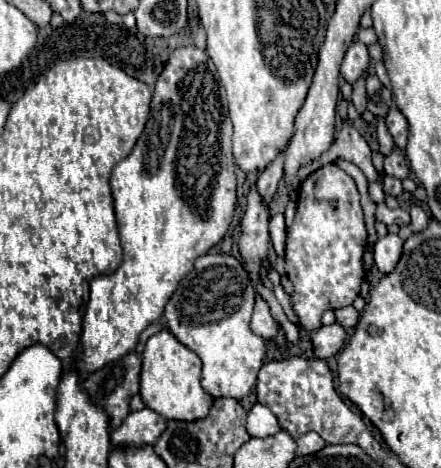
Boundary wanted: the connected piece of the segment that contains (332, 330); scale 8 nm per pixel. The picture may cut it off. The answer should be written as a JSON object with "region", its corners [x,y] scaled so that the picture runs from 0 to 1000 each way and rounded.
{"region":[[[771,692],[753,697],[726,697],[717,709],[707,709],[707,739],[712,739],[712,761],[726,769],[739,769],[757,761],[785,722],[785,705]]]}

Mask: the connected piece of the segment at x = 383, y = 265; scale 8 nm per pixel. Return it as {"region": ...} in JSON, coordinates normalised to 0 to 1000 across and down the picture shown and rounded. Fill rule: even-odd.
{"region":[[[875,500],[848,521],[848,560],[866,585],[884,585],[912,543],[912,513],[898,500]]]}

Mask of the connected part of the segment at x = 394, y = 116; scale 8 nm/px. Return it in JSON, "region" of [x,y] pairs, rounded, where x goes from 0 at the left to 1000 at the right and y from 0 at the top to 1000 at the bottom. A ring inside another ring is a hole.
{"region":[[[884,231],[880,248],[875,248],[875,269],[880,269],[880,278],[893,295],[898,316],[916,321],[921,316],[921,295],[925,295],[925,261],[902,231]]]}

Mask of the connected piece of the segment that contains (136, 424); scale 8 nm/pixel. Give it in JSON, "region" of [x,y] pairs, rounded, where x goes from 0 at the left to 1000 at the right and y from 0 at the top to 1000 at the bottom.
{"region":[[[327,872],[313,880],[290,885],[290,893],[277,902],[272,919],[259,919],[249,927],[259,957],[317,957],[349,949],[354,936],[372,923],[376,897],[358,889],[354,880]]]}

